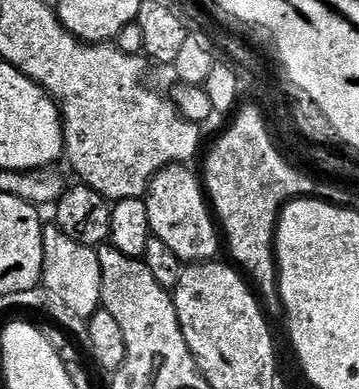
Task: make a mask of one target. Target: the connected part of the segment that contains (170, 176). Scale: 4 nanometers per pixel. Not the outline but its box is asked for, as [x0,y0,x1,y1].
[146,164,220,262]

